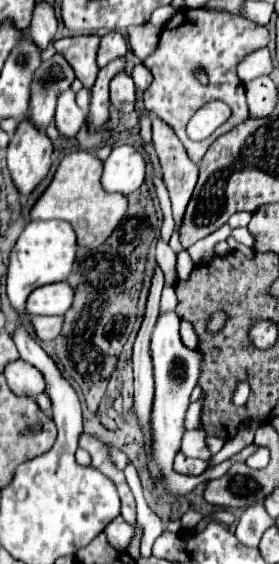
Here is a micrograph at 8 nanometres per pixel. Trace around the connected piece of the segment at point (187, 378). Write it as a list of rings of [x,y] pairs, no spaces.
[[[175,312],[163,314],[153,330],[151,338],[151,360],[153,360],[153,378],[155,378],[155,398],[153,398],[153,408],[151,408],[151,452],[147,454],[149,466],[157,470],[157,480],[153,484],[151,496],[155,502],[173,496],[185,496],[193,492],[193,488],[201,482],[220,478],[225,475],[229,469],[236,463],[245,462],[246,459],[255,453],[260,446],[255,443],[250,444],[243,450],[232,456],[225,462],[222,462],[212,469],[206,470],[199,476],[185,476],[173,470],[173,460],[181,448],[181,438],[185,432],[185,414],[191,404],[191,392],[199,382],[201,376],[201,354],[197,350],[191,350],[183,344],[179,330],[177,330],[179,316]]]

